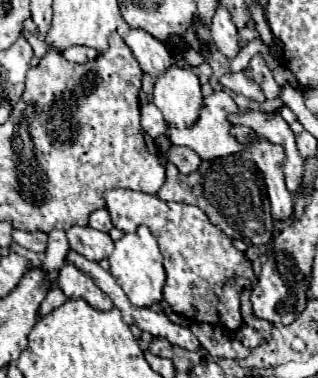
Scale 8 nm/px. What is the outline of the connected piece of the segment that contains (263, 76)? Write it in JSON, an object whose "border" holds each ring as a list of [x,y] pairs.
{"border":[[[254,55],[250,65],[244,69],[248,79],[252,79],[254,83],[260,85],[260,89],[264,91],[266,99],[276,99],[280,95],[280,85],[274,81],[270,67],[266,65],[266,59],[262,55]]]}

